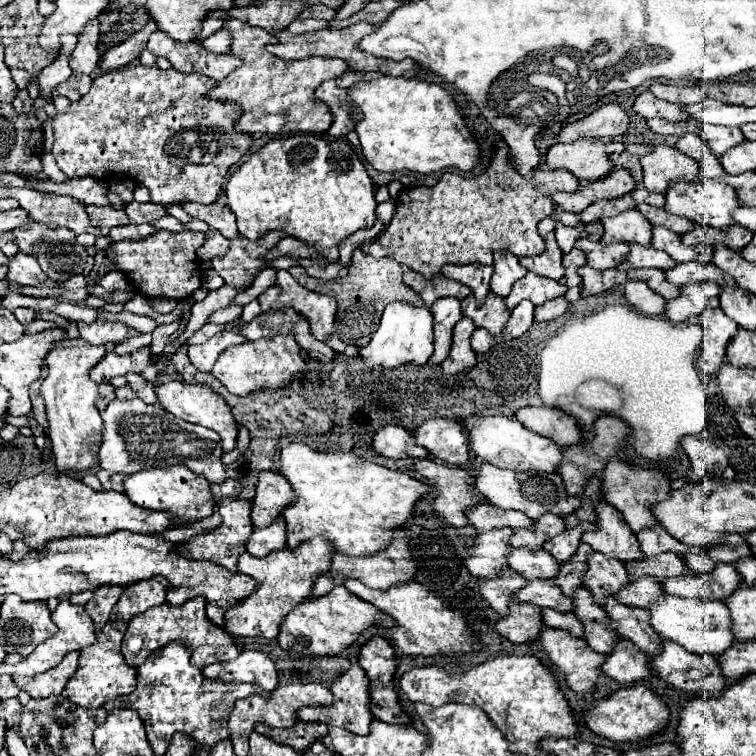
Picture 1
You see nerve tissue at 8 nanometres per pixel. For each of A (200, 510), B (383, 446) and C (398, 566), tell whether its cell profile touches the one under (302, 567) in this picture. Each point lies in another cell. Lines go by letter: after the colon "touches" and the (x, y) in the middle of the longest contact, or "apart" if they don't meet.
A: apart
B: apart
C: touches (321, 573)

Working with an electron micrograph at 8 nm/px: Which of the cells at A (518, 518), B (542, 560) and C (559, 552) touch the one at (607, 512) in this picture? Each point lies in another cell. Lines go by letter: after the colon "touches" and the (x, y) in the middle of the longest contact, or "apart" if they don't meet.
A: apart
B: apart
C: touches (587, 531)

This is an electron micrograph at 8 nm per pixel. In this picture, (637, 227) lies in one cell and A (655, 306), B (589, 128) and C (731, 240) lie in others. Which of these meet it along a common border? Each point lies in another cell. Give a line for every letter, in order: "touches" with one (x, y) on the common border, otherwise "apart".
A: apart
B: apart
C: apart

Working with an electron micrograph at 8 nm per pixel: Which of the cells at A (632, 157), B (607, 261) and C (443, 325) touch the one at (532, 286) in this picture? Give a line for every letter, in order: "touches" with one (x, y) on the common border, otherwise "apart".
A: apart
B: apart
C: apart

